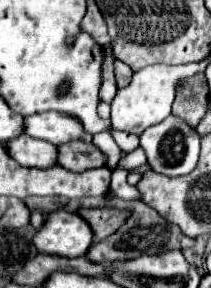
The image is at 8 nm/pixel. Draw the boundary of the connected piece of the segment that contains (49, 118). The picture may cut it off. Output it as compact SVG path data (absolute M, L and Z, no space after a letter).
M56 111L26 117L26 135L54 145L62 145L66 141L92 141L92 135L82 129L82 123L76 117Z

